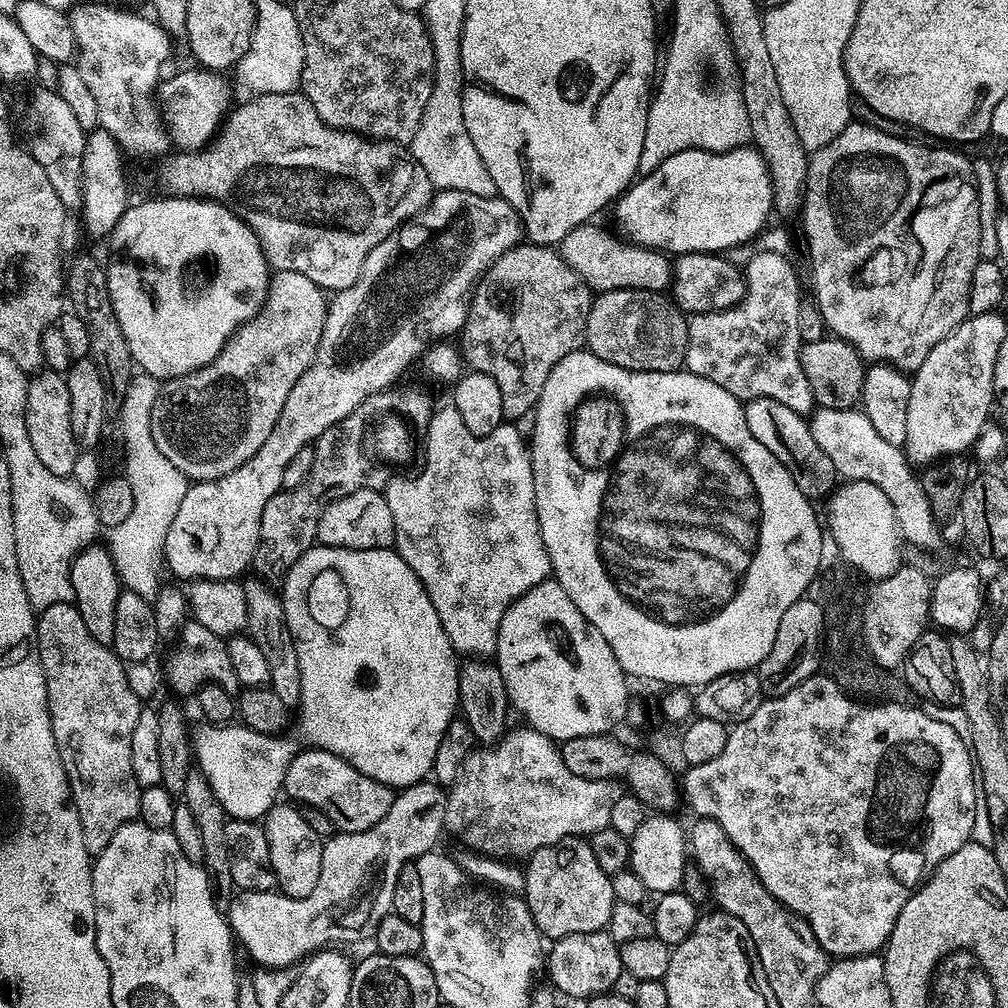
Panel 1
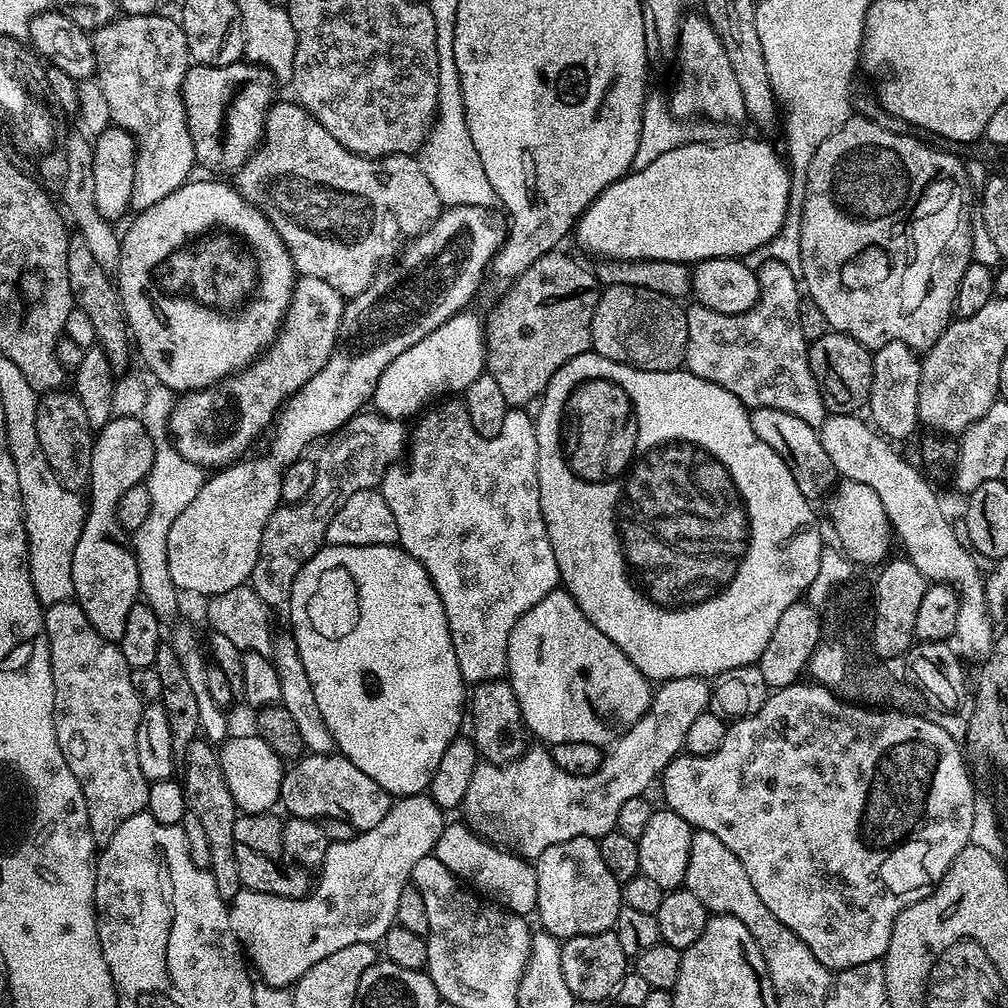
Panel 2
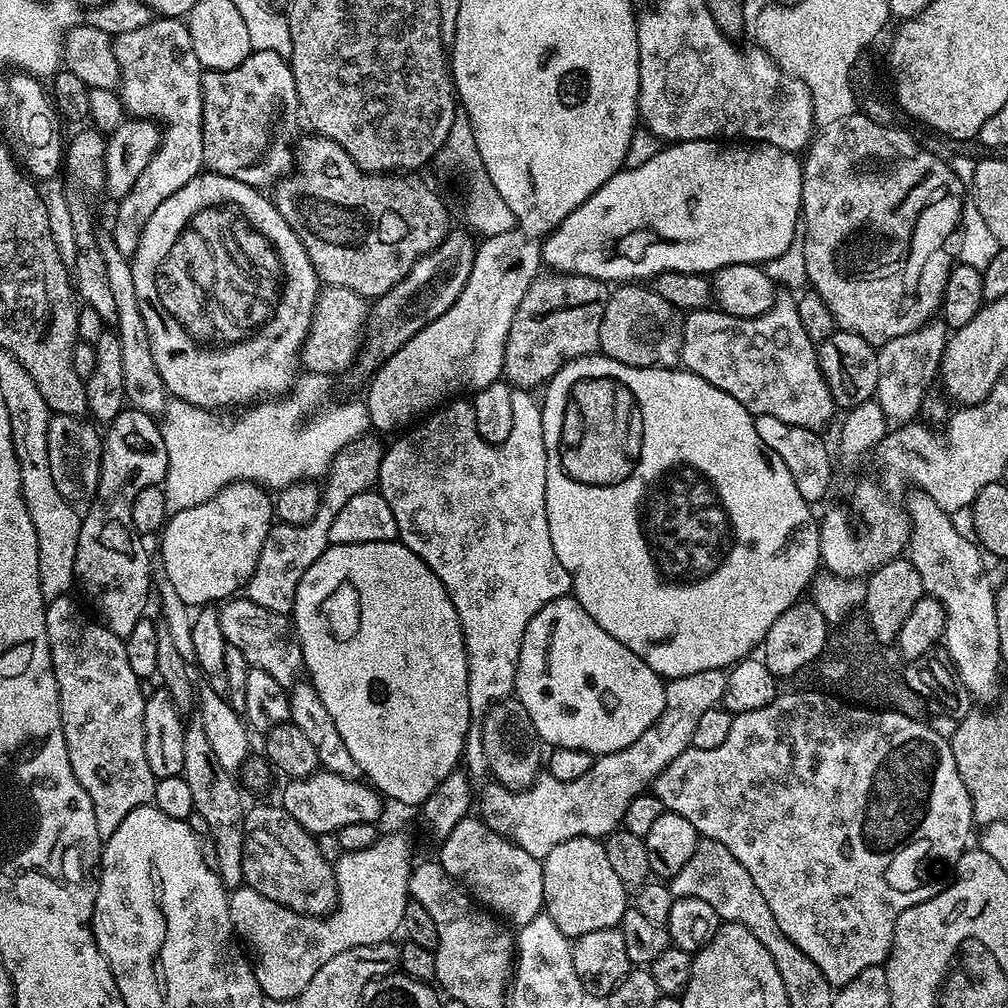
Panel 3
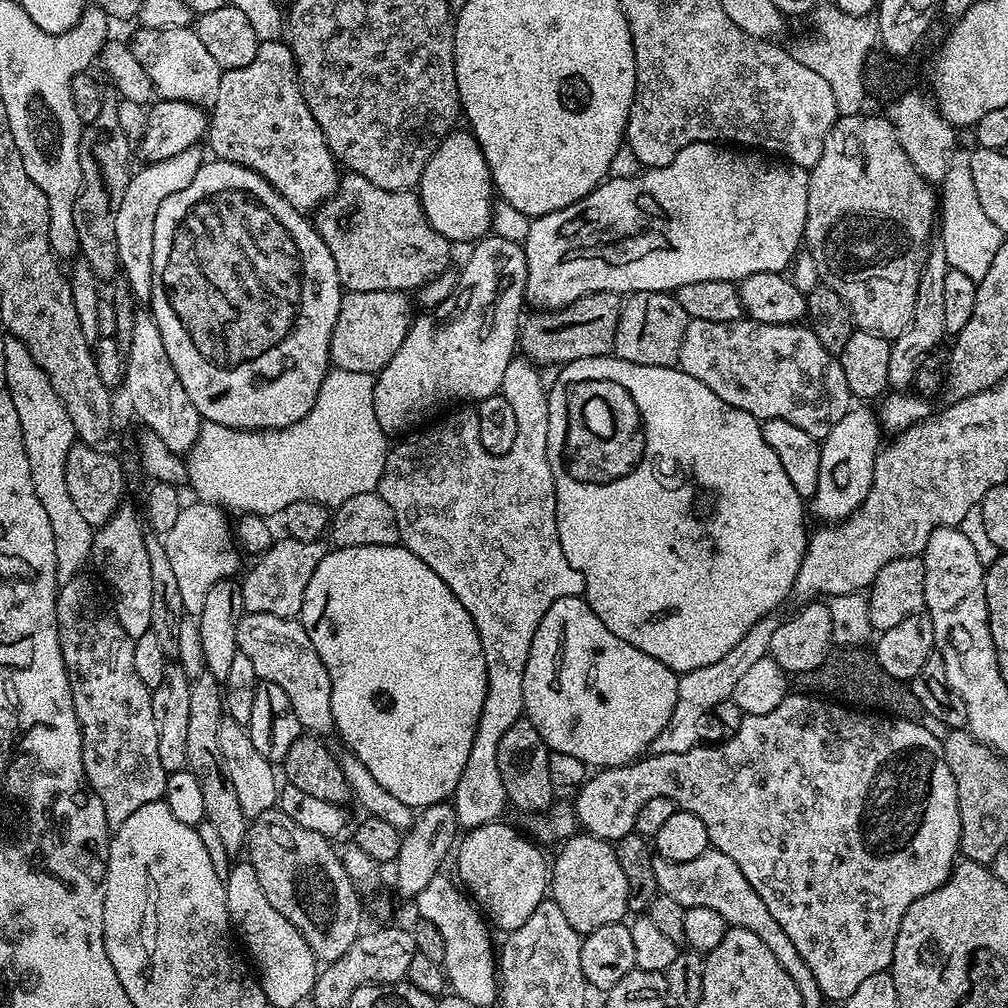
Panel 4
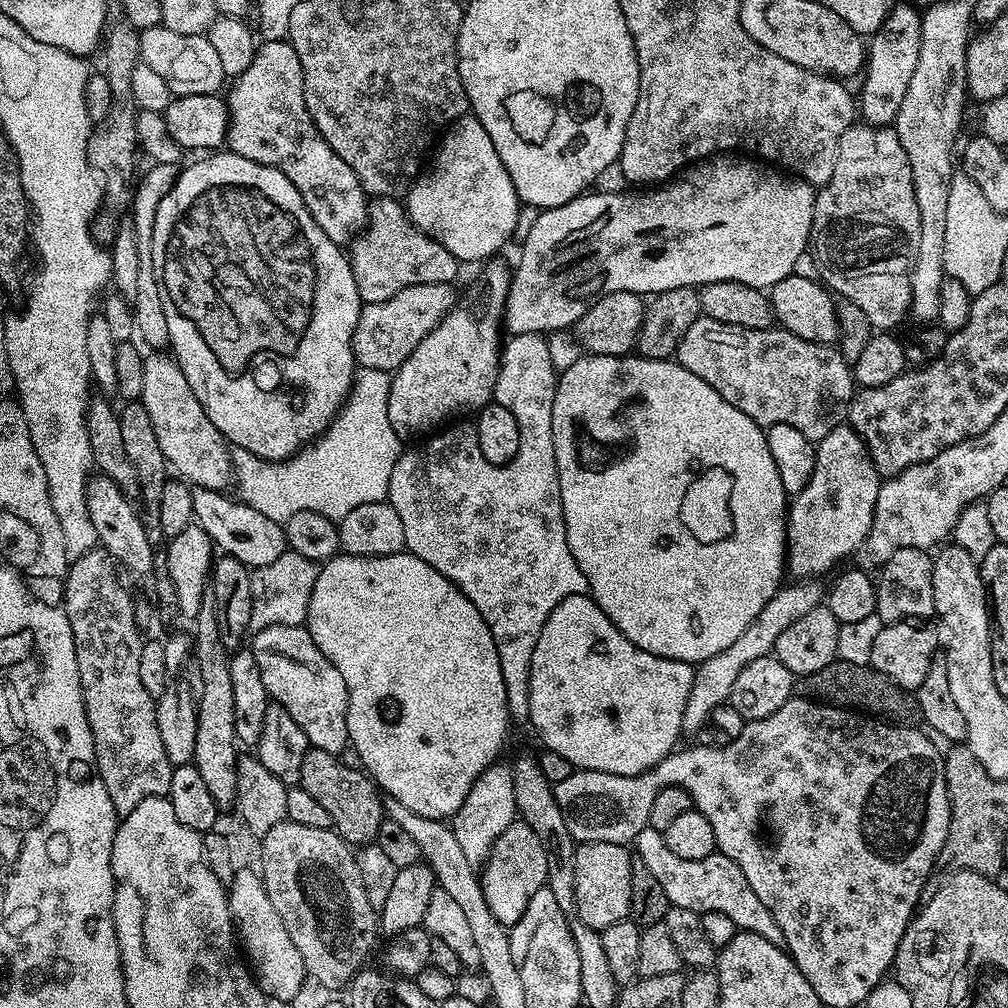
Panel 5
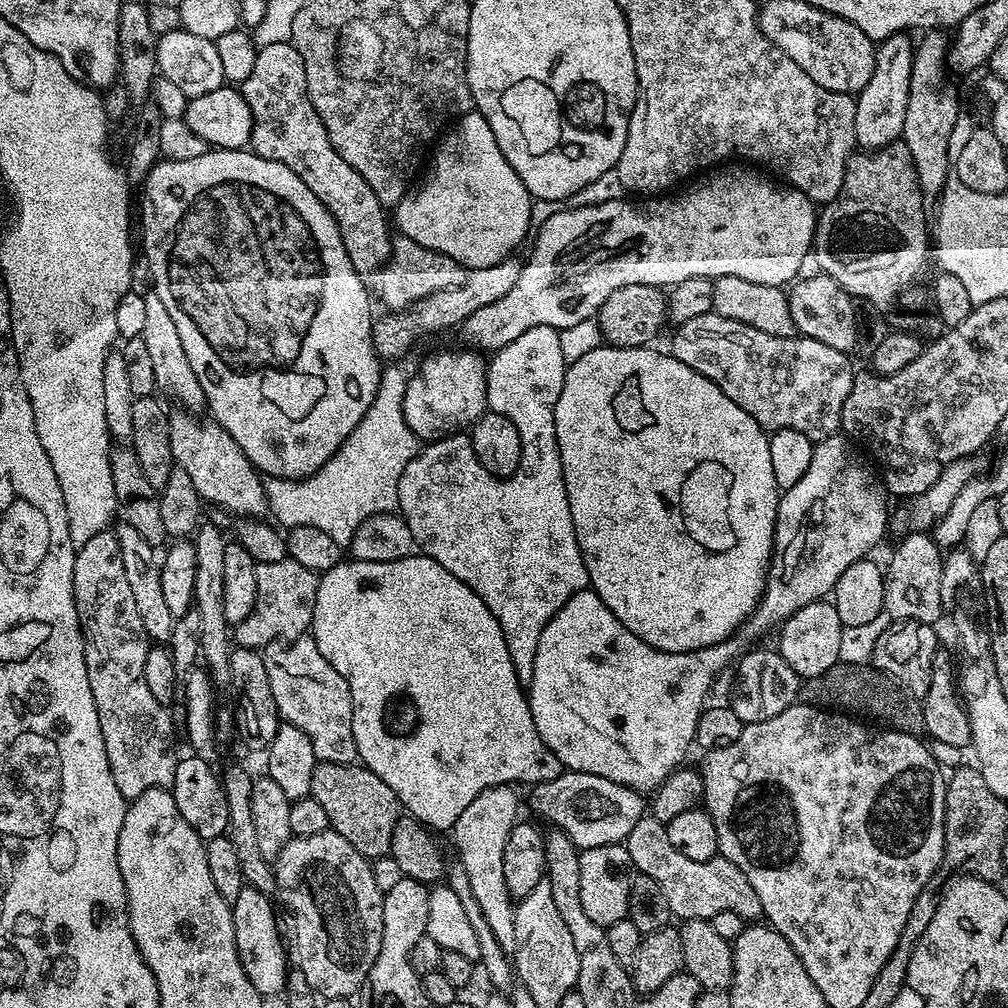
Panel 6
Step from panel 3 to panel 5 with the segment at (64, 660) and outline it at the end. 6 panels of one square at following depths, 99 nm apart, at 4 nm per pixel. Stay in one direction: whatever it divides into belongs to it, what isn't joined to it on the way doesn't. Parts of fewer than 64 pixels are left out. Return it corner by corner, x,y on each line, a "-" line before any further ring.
102,547
91,548
86,554
82,554
82,558
71,561
68,566
68,574
64,578
64,609
66,610
66,618
70,618
70,630
74,634
74,646
78,654
78,678
82,682
82,690
84,691
84,705
86,706
86,718
90,722
90,730
94,734
94,754
96,755
96,774
102,778
102,782
106,786
106,794
110,794
110,802
114,802
114,810
117,817
123,818
130,814
130,810
134,810
134,806
138,806
138,802
142,802
151,796
167,797
170,790
170,778
174,765
170,762
170,758
166,758
166,749
162,746
162,734
158,734
158,718
156,717
156,700
150,694
146,694
146,686
142,686
142,678
138,675
138,665
142,655
142,646
144,640
140,632
141,625
136,623
136,604
130,593
124,589
124,584
120,581
121,573
118,571
116,559
111,556
108,551

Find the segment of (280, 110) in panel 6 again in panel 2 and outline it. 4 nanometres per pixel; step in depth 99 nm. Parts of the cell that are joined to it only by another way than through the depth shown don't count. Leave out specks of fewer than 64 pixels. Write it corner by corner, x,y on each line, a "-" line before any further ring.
251,62
210,66
193,63
180,81
180,102
194,142
197,165
235,173
266,136
268,110
277,95
271,72

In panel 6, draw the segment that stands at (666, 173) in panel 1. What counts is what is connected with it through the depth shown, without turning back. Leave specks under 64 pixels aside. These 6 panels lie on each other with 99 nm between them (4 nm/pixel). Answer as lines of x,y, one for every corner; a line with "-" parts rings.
748,170
752,172
720,172
717,176
712,176
709,180
704,180
701,184
696,184
693,188
688,188
685,192
677,191
675,194
664,194
659,198
640,198
637,204
631,204
628,201
628,198
617,198
615,200
611,200
610,202
602,202
601,204
587,204
586,206
582,206
581,208
575,206
568,206
565,212
556,212
553,216
548,216
544,220
544,225
540,228
540,233
536,236
536,241
532,244
532,253
529,254
528,260
526,259
526,263
524,264
524,269
522,270
522,274
518,276
518,282
514,282
514,286
510,291
505,294
502,298
498,298
498,302
494,302
490,306
482,306
482,310
474,310
474,314
470,314
470,318
466,318
462,325
462,331
464,331
464,340
465,345
471,346
473,349
479,350
484,354
495,354
500,351
501,348
505,348
507,344
510,342
514,342
514,338
519,338
521,334
526,334
526,330
534,330
534,326
550,326
554,329
562,329
566,326
574,326
577,322
586,322
587,320
593,319
599,313
600,307
602,306
602,302
606,302
606,298
610,298
610,294
614,294
614,290
622,290
622,286
642,286
643,284
649,284
650,286
654,286
658,289
663,289
665,287
664,284
668,284
667,286
675,286
677,284
681,284
682,282
686,282
690,278
698,278
699,276
707,276
709,278
715,278
718,276
733,276
734,278
746,278
750,282
762,282
763,284
779,284
781,286
788,286
793,283
793,280
797,277
798,268
802,264
802,259
806,256
808,252
812,250
814,241
815,241
815,230
816,230
816,217
818,215
815,203
809,199
808,196
802,194
801,191
796,190
791,186
785,186
783,183
780,184
771,184
770,181
767,180
769,177
767,175
759,176
759,171
756,170

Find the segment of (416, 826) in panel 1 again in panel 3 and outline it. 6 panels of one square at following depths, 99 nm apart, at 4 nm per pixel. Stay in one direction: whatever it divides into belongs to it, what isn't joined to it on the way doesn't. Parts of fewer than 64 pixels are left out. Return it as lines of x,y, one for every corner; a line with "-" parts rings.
400,832
381,835
366,850
344,852
334,864
336,904
330,916
332,920
295,912
247,886
235,889
228,897
232,926
254,957
258,986
265,997
296,1000
306,990
306,982
324,965
324,956
334,958
332,952
342,954
342,950
354,946
391,941
392,935
401,931
402,914
410,899
408,859
411,856
412,844

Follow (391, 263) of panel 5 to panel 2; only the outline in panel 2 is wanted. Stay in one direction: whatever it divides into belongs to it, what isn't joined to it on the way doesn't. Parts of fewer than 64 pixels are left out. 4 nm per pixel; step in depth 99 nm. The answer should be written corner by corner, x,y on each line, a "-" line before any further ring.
292,98
277,99
269,108
266,139
234,173
237,192
256,196
262,184
270,188
270,194
286,194
284,214
278,210
278,204
282,202
270,196
268,212
272,217
268,221
274,230
278,230
282,242
287,246
297,273
330,282
330,286
334,286
334,290
346,298
362,294
362,290
366,290
366,286
377,279
378,266
391,261
403,249
406,238
423,234
442,211
438,194
434,186
430,186
430,178
426,178
426,170
422,170
415,155
379,158
356,156

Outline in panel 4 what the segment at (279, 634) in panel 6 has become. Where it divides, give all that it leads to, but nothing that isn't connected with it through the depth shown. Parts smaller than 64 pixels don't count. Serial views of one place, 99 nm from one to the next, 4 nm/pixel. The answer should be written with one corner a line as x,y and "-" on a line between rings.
291,538
273,539
267,550
259,555
256,565
248,572
248,577
240,584
240,598
245,613
274,614
283,620
299,617
302,598
306,598
306,586
310,577
318,570
318,562
329,551
329,545
320,540
298,542

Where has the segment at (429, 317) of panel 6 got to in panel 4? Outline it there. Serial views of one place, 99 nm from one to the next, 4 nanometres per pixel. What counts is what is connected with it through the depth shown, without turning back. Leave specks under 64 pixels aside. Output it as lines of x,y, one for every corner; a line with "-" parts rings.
370,290
369,292
350,292
345,291
340,298
340,313
338,314
338,322
335,330
332,331
332,350
330,353
330,360
333,365
342,370
354,370
355,372
371,372
378,374
392,358
394,354
398,354
398,348
402,346
404,339
408,334
408,329
414,319
414,311
412,312
412,304
408,301
409,297
403,292
387,292
386,290

